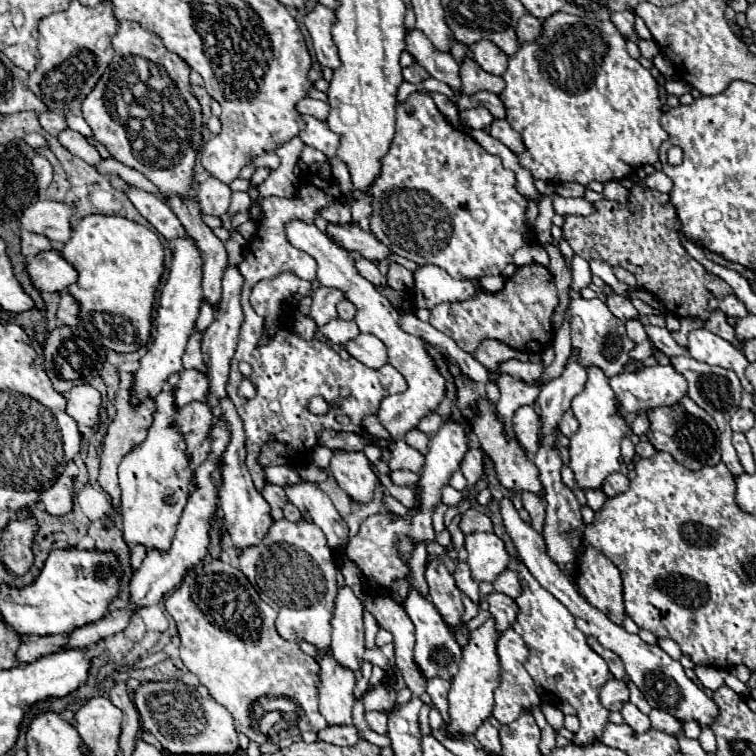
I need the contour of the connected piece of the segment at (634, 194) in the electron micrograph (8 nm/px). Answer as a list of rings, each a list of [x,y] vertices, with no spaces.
[[[634,185],[626,203],[610,203],[608,199],[602,199],[596,201],[594,207],[596,211],[586,217],[564,217],[562,237],[576,255],[586,261],[602,259],[612,267],[624,267],[636,277],[638,287],[650,291],[670,313],[676,317],[702,317],[706,321],[704,327],[710,333],[742,347],[742,343],[736,341],[734,329],[726,323],[726,315],[706,311],[710,297],[726,297],[732,293],[732,287],[720,277],[708,273],[686,253],[678,235],[676,211],[670,205],[668,195]]]

